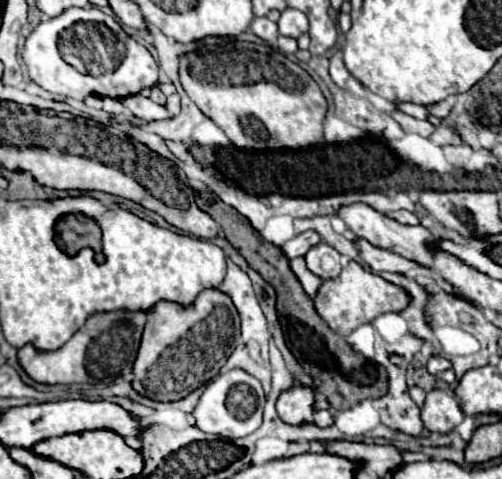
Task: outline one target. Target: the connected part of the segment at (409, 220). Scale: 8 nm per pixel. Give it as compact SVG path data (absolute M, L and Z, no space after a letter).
M396 210L396 212L390 212L388 218L400 222L400 224L410 224L410 226L418 226L418 224L420 224L418 218L416 218L412 212L408 212L408 210Z

